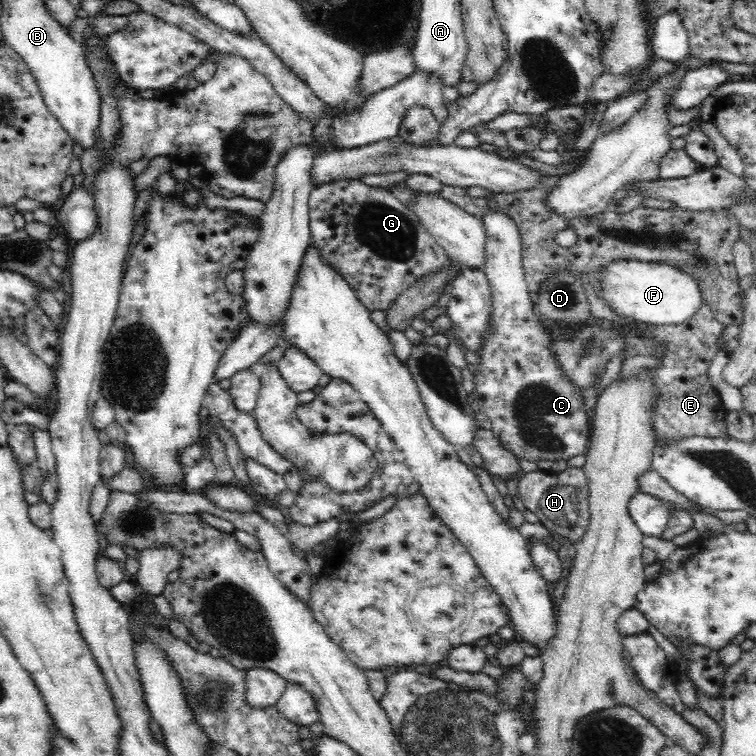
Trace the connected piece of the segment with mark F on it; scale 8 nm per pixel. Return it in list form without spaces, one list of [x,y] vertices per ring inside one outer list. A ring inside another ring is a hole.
[[[610,262],[602,272],[601,286],[601,296],[612,310],[621,318],[632,318],[641,325],[677,326],[687,322],[705,304],[696,279],[664,262]]]

